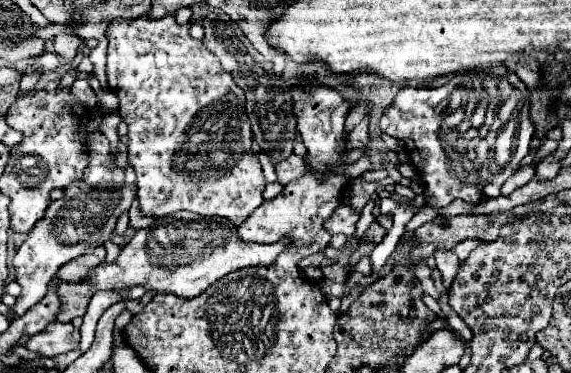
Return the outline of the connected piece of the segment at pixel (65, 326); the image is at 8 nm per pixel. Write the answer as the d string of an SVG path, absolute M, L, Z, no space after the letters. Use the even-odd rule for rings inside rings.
M52 321L44 331L30 337L26 349L36 351L44 357L54 357L76 349L78 341L80 341L80 329L76 329L72 323Z

